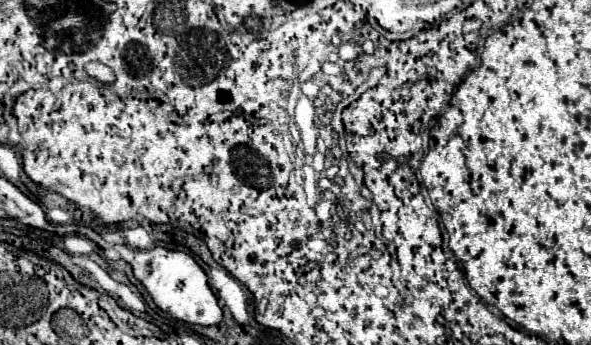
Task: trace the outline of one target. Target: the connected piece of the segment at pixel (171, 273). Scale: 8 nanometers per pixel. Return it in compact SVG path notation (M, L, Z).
M116 246L116 250L122 260L132 266L136 280L142 282L162 312L168 312L176 320L200 326L214 326L222 322L222 308L208 286L208 278L188 252L168 248L130 250L128 246Z

